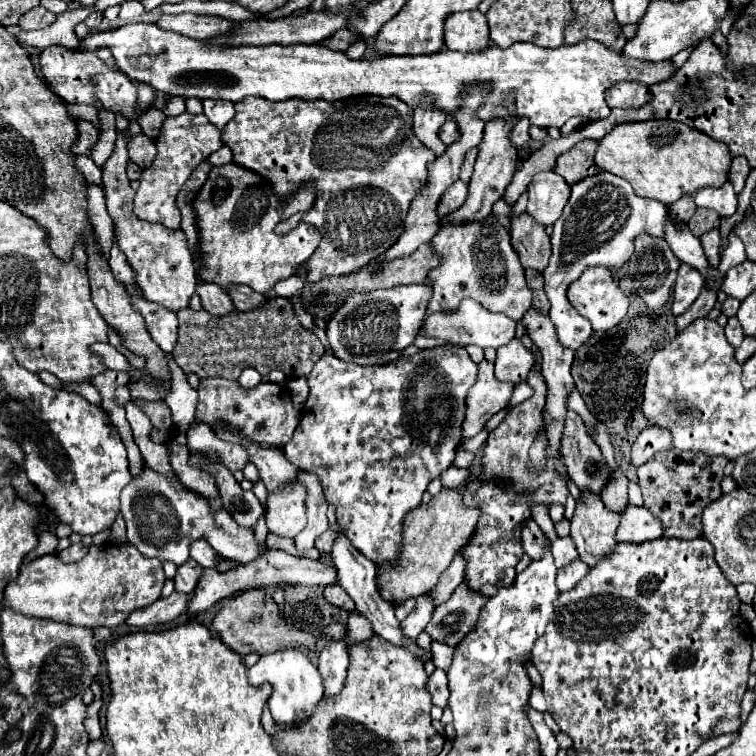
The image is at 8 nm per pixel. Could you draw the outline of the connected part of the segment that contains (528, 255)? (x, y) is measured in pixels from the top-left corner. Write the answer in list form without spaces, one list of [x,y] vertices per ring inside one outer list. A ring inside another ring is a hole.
[[[528,213],[512,217],[512,247],[516,249],[522,267],[544,271],[550,259],[550,237],[544,225],[536,223]]]

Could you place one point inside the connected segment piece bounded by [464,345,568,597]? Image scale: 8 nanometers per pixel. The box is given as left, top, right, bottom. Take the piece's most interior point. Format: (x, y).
(494, 550)

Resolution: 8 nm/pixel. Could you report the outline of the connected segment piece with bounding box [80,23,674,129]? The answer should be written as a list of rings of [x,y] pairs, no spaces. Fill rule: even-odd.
[[[128,23],[124,27],[112,31],[98,31],[88,35],[80,49],[94,51],[96,47],[110,47],[112,55],[118,63],[118,69],[124,71],[130,79],[144,81],[156,91],[166,95],[180,95],[180,97],[198,97],[198,99],[226,99],[238,103],[246,97],[264,97],[268,101],[286,101],[292,97],[298,99],[326,99],[336,101],[344,97],[358,97],[358,95],[396,95],[410,107],[418,103],[434,103],[442,107],[446,113],[454,113],[458,107],[458,97],[462,87],[490,81],[494,91],[490,93],[484,107],[478,111],[478,117],[488,121],[490,117],[504,117],[508,119],[510,113],[502,109],[502,101],[508,97],[508,91],[516,89],[516,115],[528,117],[530,125],[536,127],[562,127],[570,117],[588,117],[588,119],[604,119],[610,115],[610,107],[604,101],[604,91],[622,79],[640,81],[646,85],[654,85],[666,81],[674,69],[670,61],[662,63],[648,63],[638,59],[628,59],[620,51],[610,51],[602,43],[586,39],[576,45],[560,45],[556,49],[538,47],[532,43],[514,43],[508,49],[498,49],[496,45],[476,51],[476,53],[460,53],[442,49],[430,55],[386,55],[376,59],[350,59],[344,51],[332,51],[322,45],[266,45],[266,47],[216,47],[208,43],[200,43],[196,39],[188,39],[184,35],[164,31],[154,23]]]

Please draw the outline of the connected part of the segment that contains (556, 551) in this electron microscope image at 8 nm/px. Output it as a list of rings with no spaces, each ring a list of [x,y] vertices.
[[[558,537],[556,541],[552,541],[552,555],[554,555],[554,563],[556,567],[564,567],[566,563],[574,561],[578,557],[576,545],[572,543],[572,537]]]

